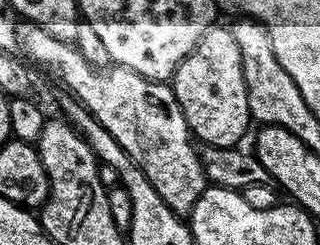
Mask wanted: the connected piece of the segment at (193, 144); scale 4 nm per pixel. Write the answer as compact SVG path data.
M24 21L19 26L18 45L21 50L24 48L23 56L33 66L49 69L53 79L61 81L68 88L65 90L88 110L88 114L118 139L122 151L126 151L142 175L150 179L166 207L187 218L210 182L200 162L197 142L186 123L186 115L182 115L182 107L171 84L151 81L138 75L138 71L130 71L121 65L96 69L83 58L73 42L54 39L54 35L42 31L42 27L33 21Z

